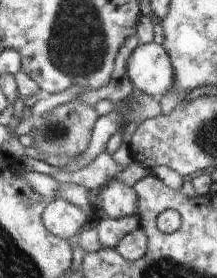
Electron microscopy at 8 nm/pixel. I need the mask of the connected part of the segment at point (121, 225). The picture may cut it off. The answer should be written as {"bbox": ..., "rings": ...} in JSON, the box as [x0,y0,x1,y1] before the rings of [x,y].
{"bbox":[94,212,140,248],"rings":[[[134,212],[126,218],[118,218],[118,220],[110,220],[108,217],[102,217],[94,222],[96,232],[98,232],[98,242],[103,248],[112,248],[118,245],[118,242],[124,238],[128,232],[140,228],[140,214]]]}

